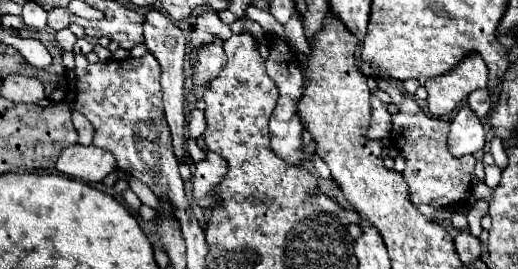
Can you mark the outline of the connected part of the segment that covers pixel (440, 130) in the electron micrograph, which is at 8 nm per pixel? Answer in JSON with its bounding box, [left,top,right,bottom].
[378,77,476,205]

